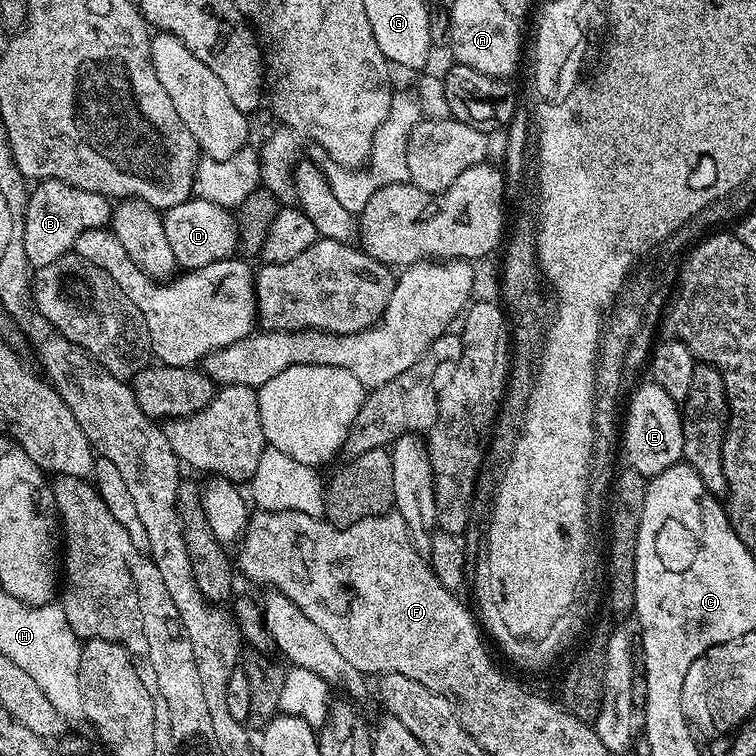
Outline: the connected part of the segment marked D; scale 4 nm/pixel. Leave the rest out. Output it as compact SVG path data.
M193 198L163 213L167 241L181 269L201 268L210 263L227 261L228 255L237 251L240 235L236 229L235 215L222 205Z

